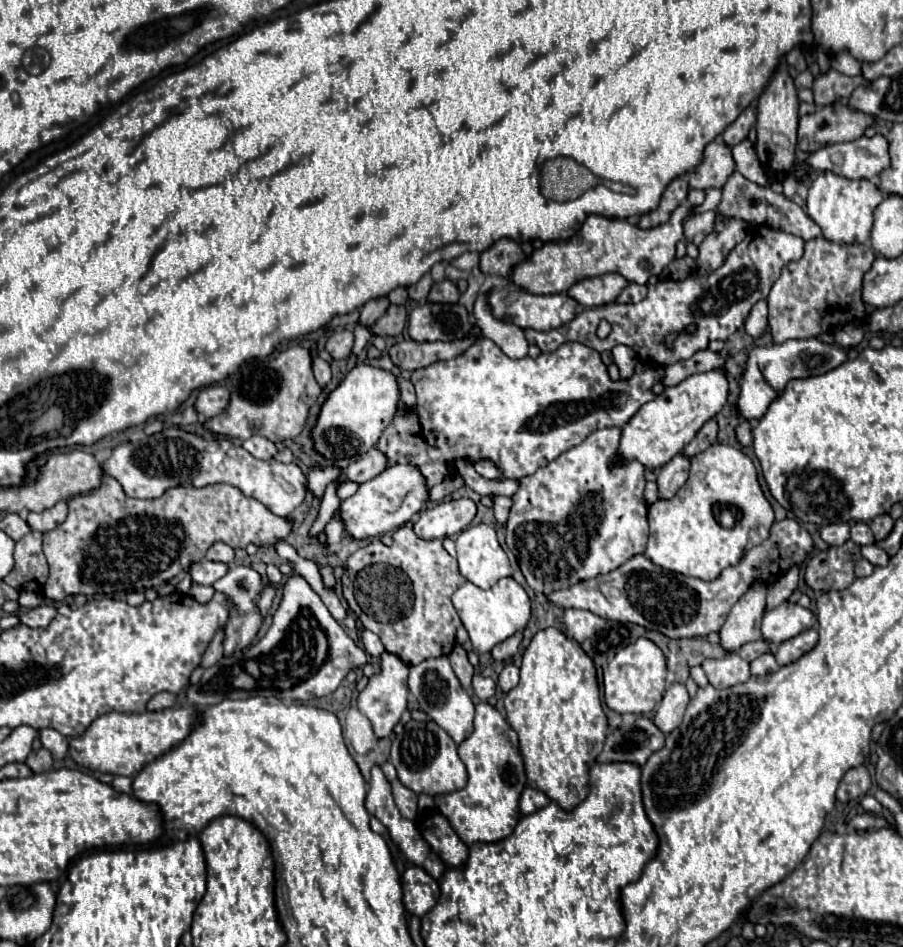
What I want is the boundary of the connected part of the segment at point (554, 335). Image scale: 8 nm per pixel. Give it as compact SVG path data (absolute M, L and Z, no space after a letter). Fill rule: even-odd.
M561 325L557 329L545 331L545 333L535 331L535 329L527 329L525 337L527 337L529 345L537 345L541 351L553 351L569 341L569 325Z

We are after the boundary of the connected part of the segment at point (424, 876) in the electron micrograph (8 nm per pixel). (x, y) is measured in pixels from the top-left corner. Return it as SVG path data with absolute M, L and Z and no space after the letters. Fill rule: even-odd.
M411 865L403 875L403 903L405 909L413 915L427 913L439 899L437 881L425 871Z

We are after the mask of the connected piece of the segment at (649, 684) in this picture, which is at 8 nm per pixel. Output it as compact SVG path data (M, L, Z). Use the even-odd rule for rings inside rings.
M639 639L621 649L605 669L603 675L605 703L609 709L617 713L637 713L637 715L651 713L655 705L663 699L663 693L665 693L665 655L649 639Z

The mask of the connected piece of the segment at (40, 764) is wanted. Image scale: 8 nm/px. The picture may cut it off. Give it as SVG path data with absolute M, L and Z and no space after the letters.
M39 749L39 751L33 751L33 753L25 759L25 765L27 765L33 773L43 773L43 771L51 771L53 759L51 759L51 753L49 753L47 749Z

